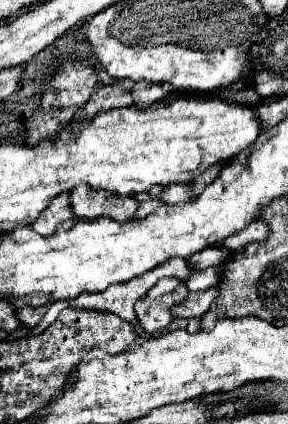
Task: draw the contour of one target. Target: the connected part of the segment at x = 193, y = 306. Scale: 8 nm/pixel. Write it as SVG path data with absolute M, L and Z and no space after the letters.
M210 287L206 291L200 291L200 293L188 293L188 297L178 303L176 307L172 307L172 315L174 317L200 317L208 311L210 303L218 297L218 289L216 287Z

